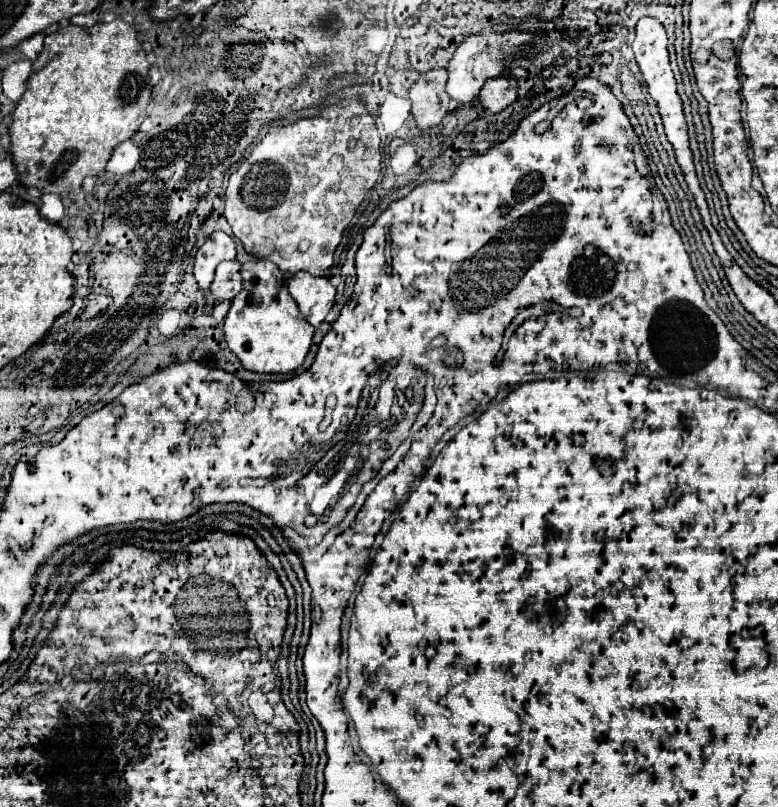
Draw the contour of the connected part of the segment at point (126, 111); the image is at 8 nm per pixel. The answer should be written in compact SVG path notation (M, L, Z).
M121 16L113 22L97 22L91 28L69 24L49 34L39 58L33 62L27 90L13 112L13 124L9 128L11 154L21 184L35 186L41 192L63 194L69 188L79 188L87 176L101 174L113 148L129 140L147 118L153 90L149 70L151 64L147 62L147 52L141 46L135 26L127 24Z

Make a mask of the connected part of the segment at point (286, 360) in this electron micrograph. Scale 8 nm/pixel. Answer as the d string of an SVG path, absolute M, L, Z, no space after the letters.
M253 260L241 266L241 278L243 290L231 302L225 316L227 346L239 358L243 368L251 372L285 374L297 370L311 348L315 328L299 312L287 290L283 272L273 262Z

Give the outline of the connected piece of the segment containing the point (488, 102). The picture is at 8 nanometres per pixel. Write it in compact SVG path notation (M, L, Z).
M511 76L491 78L479 94L479 102L485 114L497 114L505 110L509 104L515 102L515 98L517 98L517 80Z

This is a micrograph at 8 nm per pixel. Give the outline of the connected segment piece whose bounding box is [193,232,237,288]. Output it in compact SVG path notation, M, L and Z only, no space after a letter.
M213 232L195 256L195 280L201 288L209 288L215 276L215 268L223 260L235 260L235 240L225 232Z

